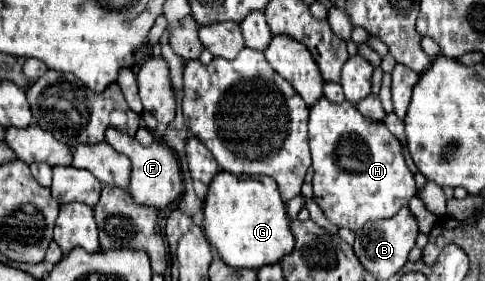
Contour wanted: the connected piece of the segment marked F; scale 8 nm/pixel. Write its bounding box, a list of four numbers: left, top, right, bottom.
[105,127,183,209]

